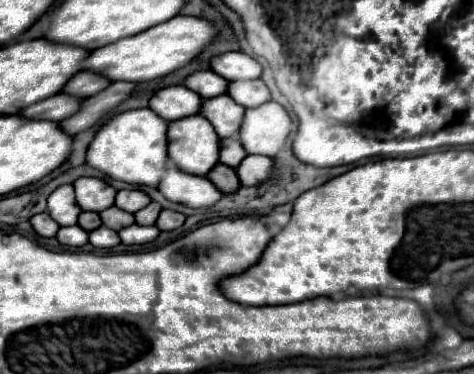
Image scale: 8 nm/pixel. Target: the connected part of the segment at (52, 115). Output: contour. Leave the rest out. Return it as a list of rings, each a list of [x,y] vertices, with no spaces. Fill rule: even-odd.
[[[58,93],[54,97],[48,97],[44,101],[38,101],[30,107],[26,107],[18,115],[26,117],[26,119],[46,119],[46,121],[58,123],[60,119],[66,119],[68,115],[76,113],[78,105],[80,105],[80,99],[72,99],[72,97]]]

